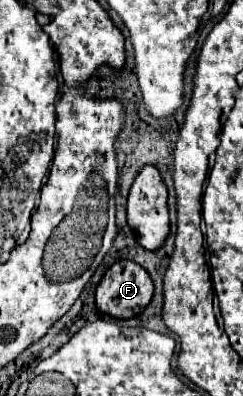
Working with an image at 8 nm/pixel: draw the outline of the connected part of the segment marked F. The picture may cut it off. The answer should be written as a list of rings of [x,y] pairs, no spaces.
[[[133,261],[113,263],[95,295],[97,309],[115,319],[131,319],[139,315],[153,297],[153,281],[149,273]]]

